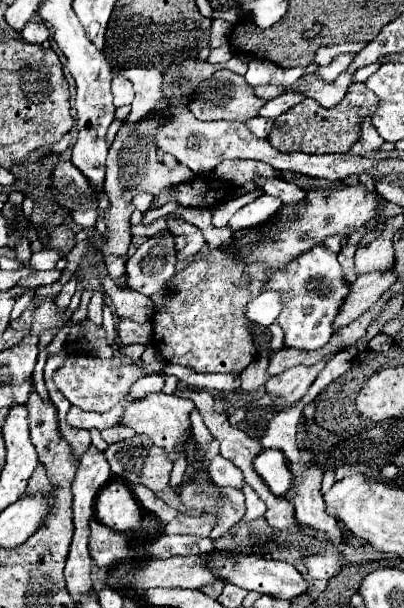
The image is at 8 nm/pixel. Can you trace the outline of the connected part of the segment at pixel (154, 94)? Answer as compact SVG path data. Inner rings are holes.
M121 68L117 74L135 84L139 100L133 100L127 120L137 122L139 118L147 116L147 112L151 112L155 108L155 102L161 98L161 72L157 68Z

